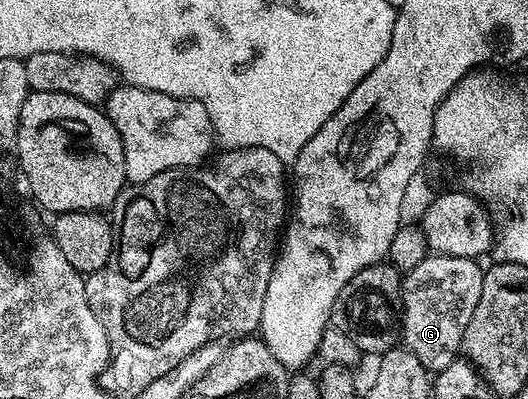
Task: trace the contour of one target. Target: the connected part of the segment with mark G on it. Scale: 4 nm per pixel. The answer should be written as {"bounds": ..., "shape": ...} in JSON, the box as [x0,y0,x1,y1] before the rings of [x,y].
{"bounds":[400,254,484,374],"shape":[[[430,254],[402,277],[400,340],[407,350],[420,358],[420,362],[431,374],[444,371],[452,361],[459,359],[464,330],[468,330],[468,318],[472,318],[472,310],[476,310],[476,302],[480,302],[484,271],[483,265],[480,265],[478,260]]]}

